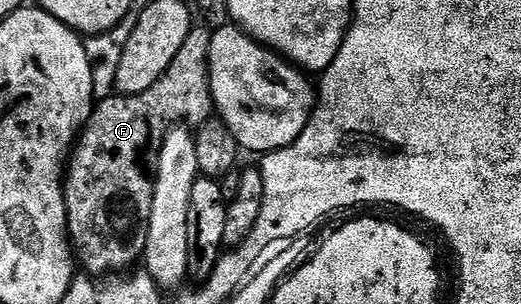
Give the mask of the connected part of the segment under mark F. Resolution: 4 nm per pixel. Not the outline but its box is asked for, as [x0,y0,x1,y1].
[64,27,215,275]

